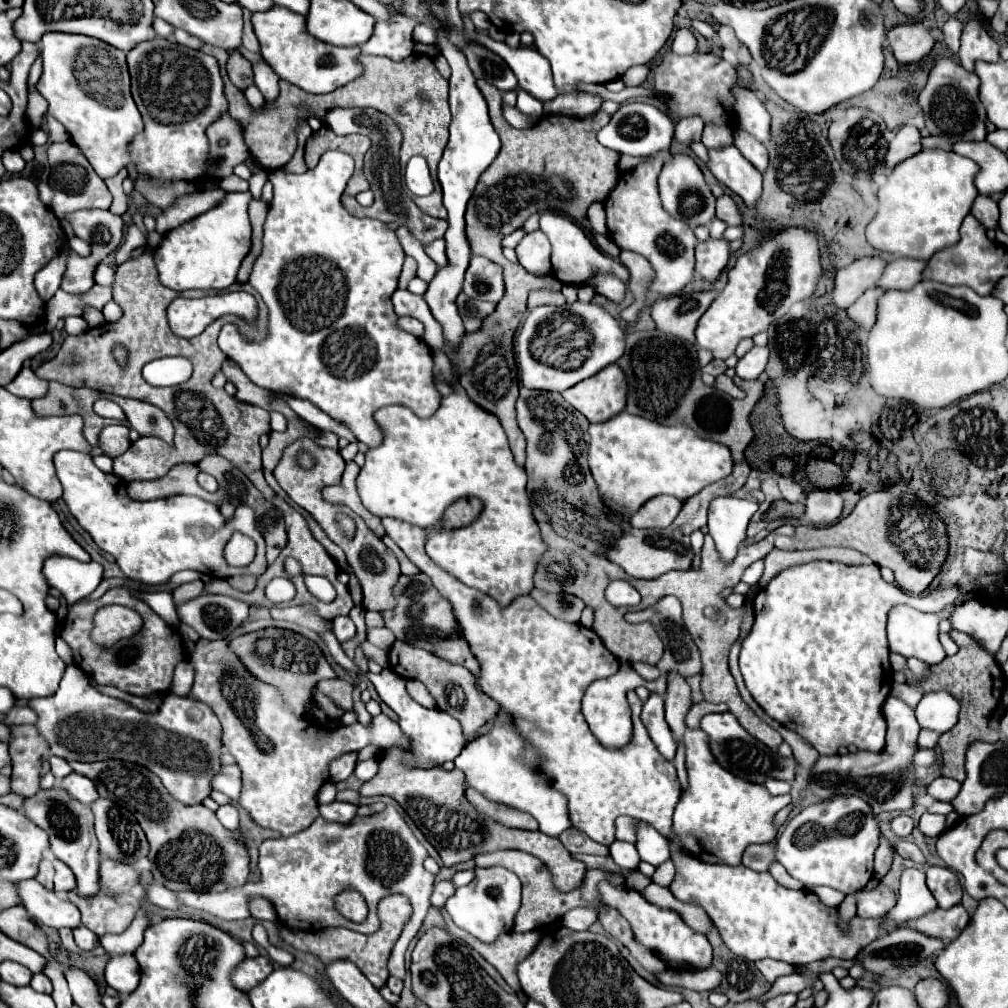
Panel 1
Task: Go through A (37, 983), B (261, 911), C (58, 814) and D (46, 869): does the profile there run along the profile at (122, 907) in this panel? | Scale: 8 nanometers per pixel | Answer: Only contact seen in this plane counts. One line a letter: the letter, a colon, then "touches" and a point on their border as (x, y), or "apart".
A: apart
B: apart
C: touches (85, 896)
D: apart

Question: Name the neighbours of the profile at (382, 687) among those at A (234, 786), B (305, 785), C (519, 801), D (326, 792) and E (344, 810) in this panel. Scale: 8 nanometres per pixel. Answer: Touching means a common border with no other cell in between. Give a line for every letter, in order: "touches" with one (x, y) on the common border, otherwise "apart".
A: apart
B: touches (406, 734)
C: touches (461, 750)
D: apart
E: apart

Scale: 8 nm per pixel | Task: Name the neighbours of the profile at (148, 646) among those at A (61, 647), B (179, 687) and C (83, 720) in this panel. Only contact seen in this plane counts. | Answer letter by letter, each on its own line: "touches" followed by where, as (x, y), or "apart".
A: touches (68, 646)
B: touches (173, 673)
C: touches (81, 668)

